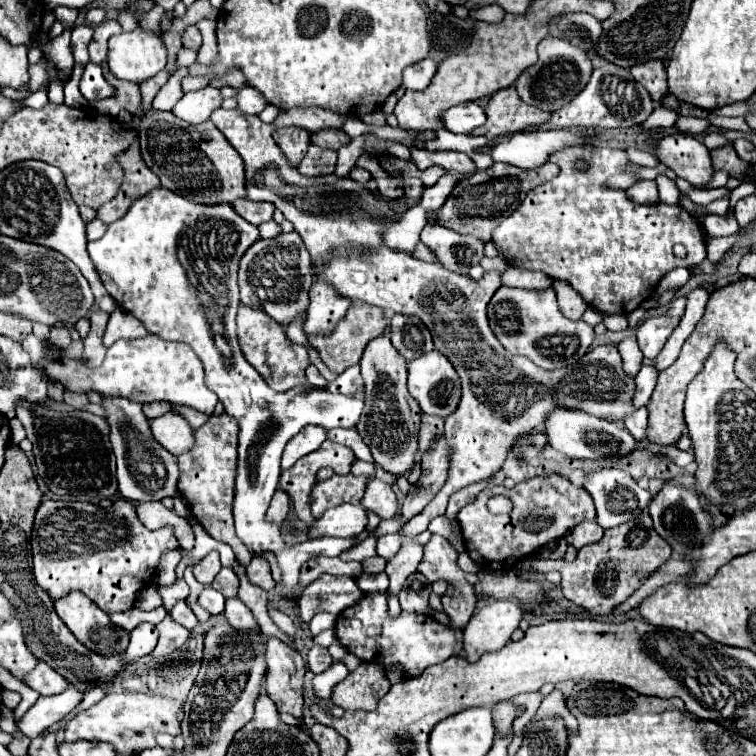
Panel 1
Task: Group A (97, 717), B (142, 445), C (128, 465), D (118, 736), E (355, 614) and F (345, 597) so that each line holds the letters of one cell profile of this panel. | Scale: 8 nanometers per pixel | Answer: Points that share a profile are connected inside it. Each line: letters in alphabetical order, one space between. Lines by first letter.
A D
B C
E
F

